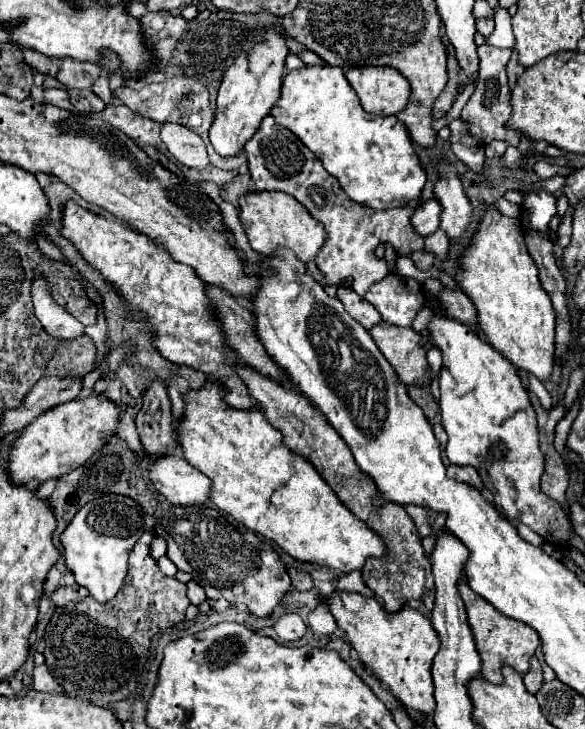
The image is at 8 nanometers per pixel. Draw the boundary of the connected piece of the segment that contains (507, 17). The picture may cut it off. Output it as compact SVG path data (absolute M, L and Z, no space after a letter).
M507 8L495 10L495 30L488 36L486 43L499 48L513 48L513 30L511 30L511 14Z

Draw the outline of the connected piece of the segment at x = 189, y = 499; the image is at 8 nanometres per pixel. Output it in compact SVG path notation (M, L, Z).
M167 454L163 458L155 458L149 470L151 482L171 504L203 506L209 502L211 480L193 468L183 456Z

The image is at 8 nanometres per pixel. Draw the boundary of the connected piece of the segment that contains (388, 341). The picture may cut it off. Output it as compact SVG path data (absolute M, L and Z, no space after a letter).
M383 322L371 328L369 334L395 368L401 382L407 386L427 386L431 382L431 366L427 362L427 350L421 346L419 332Z

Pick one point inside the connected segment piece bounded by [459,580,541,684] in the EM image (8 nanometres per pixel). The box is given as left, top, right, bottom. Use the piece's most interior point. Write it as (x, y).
(502, 641)

